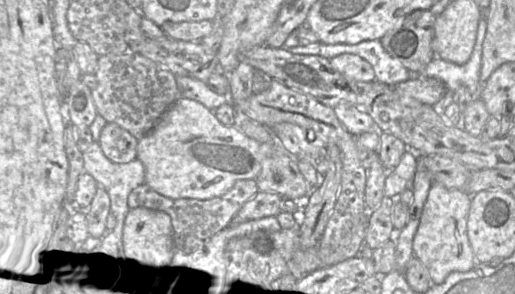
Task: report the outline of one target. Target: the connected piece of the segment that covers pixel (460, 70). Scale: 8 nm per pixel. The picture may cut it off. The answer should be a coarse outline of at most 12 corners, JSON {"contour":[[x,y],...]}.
{"contour":[[486,20],[479,22],[472,55],[465,64],[436,56],[423,75],[440,80],[451,94],[465,86],[481,90],[481,56]]}

